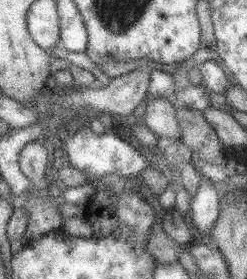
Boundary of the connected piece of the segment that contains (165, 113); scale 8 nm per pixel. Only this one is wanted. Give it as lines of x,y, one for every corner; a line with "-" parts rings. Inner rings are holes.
169,98
149,99
149,104
143,104
141,113
143,124
157,138
181,139
182,131
175,119
175,108

